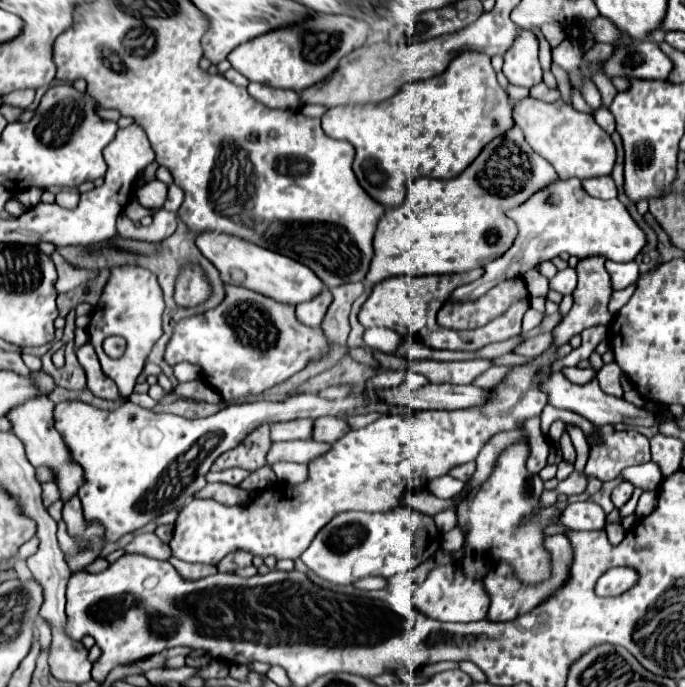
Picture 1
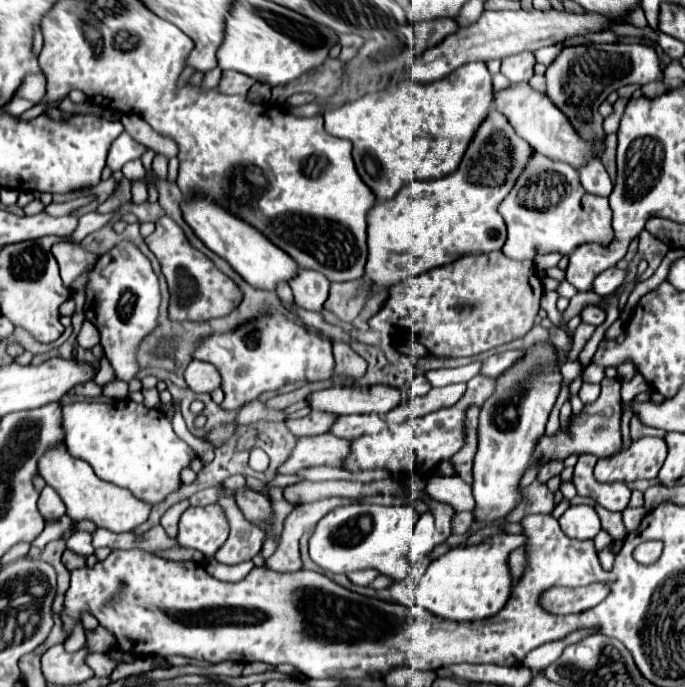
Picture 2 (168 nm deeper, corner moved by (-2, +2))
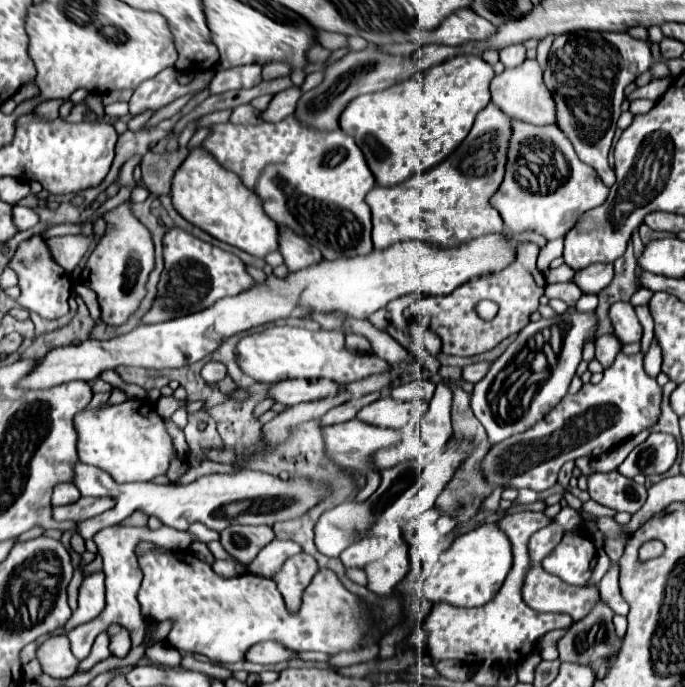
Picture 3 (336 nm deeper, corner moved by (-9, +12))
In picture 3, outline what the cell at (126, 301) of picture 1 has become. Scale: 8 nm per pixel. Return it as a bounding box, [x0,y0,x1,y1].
[81,200,155,324]

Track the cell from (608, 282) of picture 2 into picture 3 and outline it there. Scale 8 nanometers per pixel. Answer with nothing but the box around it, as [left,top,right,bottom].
[573,264,613,294]

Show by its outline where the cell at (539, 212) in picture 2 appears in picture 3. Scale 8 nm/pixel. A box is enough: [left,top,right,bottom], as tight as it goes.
[489,120,609,240]

